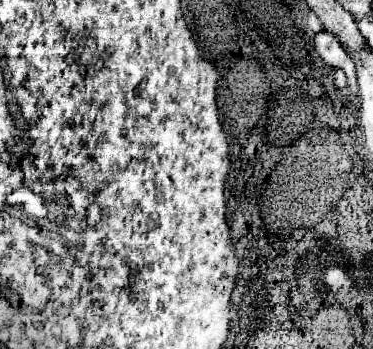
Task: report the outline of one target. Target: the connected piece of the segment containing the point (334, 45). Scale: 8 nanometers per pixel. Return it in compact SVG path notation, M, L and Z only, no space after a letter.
M321 30L319 34L315 34L315 50L319 52L319 56L323 58L325 64L335 66L335 68L343 68L349 80L349 88L355 94L357 92L357 70L355 70L355 62L353 58L343 50L341 42L327 30Z

